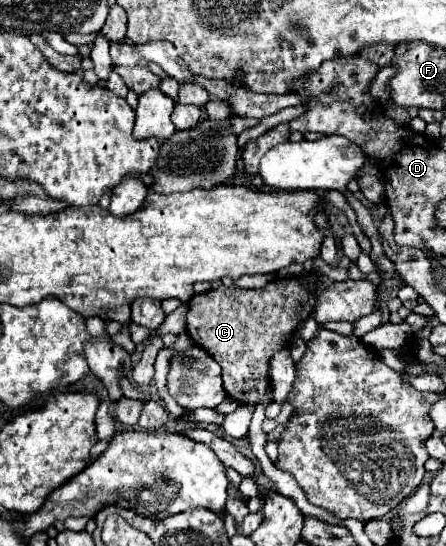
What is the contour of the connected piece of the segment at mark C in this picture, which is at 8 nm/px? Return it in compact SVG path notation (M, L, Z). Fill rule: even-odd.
M300 277L274 279L264 289L218 287L218 289L210 289L208 293L194 295L188 301L188 331L186 333L192 337L192 341L198 347L208 351L214 357L214 361L220 363L224 389L232 399L236 399L244 405L252 405L252 407L256 407L258 403L264 401L266 393L270 391L270 379L268 379L270 357L282 349L282 343L288 341L288 337L296 331L300 321L310 317L314 303L316 303L316 291L318 291L318 287L324 287L324 285L332 285L332 281L326 277L318 277L314 281L314 289L312 289L312 285L308 285Z

